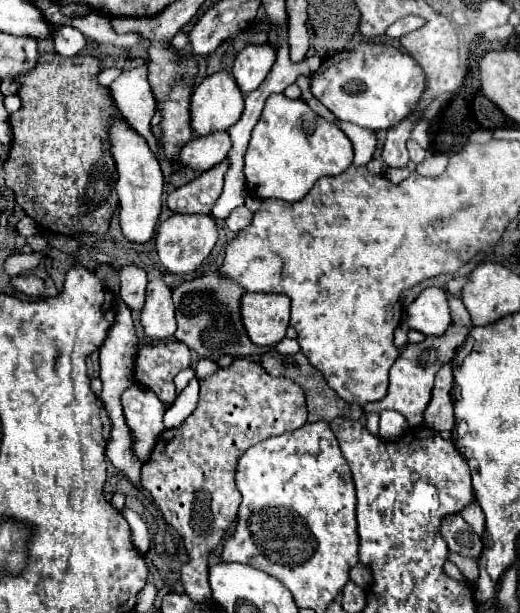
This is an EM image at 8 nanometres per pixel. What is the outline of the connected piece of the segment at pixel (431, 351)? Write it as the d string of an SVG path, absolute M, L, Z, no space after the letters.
M450 325L448 331L440 337L426 337L422 343L416 343L416 345L408 343L402 349L402 353L398 355L392 369L390 369L390 387L388 387L386 397L376 401L376 403L366 403L364 411L380 413L384 409L394 409L394 411L398 411L406 417L410 427L422 425L422 421L424 421L422 413L424 413L424 409L430 401L430 393L432 393L432 387L434 387L434 377L440 371L440 367L454 357L456 349L466 341L466 335L468 335L466 327Z

